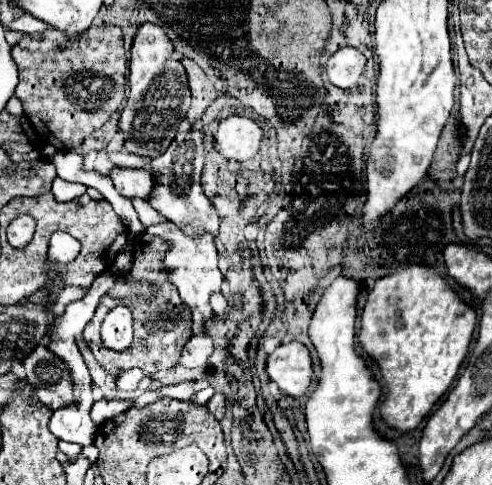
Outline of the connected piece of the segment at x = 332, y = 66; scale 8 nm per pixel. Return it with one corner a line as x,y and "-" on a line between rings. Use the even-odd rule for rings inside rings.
344,47
344,49
336,51
326,63
326,73
328,73
330,83
340,89
356,87
362,71
364,71
364,63
366,63
366,59
358,49

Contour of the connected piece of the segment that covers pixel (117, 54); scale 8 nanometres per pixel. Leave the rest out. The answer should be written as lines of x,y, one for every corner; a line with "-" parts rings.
92,25
78,41
66,39
56,29
46,29
44,33
24,35
12,49
12,57
20,71
20,83
16,87
16,97
24,105
24,115
34,127
36,137
46,145
54,145
58,151
74,151
82,141
96,129
100,129
112,113
124,101
126,83
126,55
122,47
122,31
114,25

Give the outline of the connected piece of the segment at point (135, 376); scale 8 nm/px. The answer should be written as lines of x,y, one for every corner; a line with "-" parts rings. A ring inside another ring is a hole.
138,368
130,369
126,372
122,372
117,377
117,385
121,390
136,390
138,389
138,383
145,378
145,374

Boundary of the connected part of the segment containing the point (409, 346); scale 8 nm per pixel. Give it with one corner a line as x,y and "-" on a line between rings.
404,265
392,275
376,281
362,311
362,331
358,335
364,353
376,361
388,389
380,401
380,417
398,433
414,431
432,411
434,403
448,391
458,369
468,355
468,345
476,327
476,311
466,305
438,275
436,267

